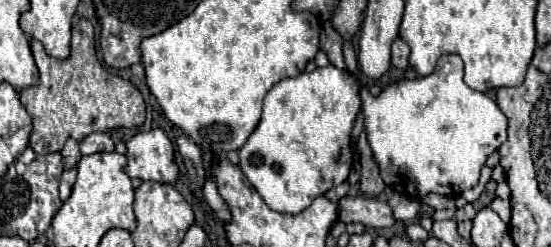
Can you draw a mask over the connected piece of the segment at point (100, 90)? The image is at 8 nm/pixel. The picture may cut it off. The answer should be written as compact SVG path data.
M77 18L71 30L71 54L65 60L51 58L39 40L31 40L31 52L39 68L39 82L19 92L21 104L33 118L29 146L39 154L59 152L67 138L81 140L91 132L109 132L115 128L141 126L145 120L145 102L139 90L103 70L95 52L95 30L87 18Z

